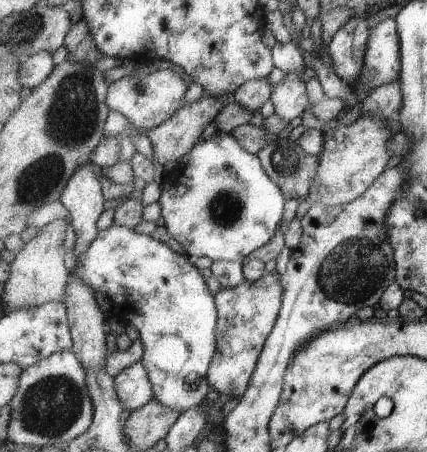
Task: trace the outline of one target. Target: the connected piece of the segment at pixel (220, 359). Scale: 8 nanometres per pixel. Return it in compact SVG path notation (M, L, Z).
M275 270L260 280L245 280L238 287L221 289L215 295L219 322L217 325L217 354L211 363L208 380L218 392L240 399L249 390L251 379L257 370L259 358L265 349L269 335L281 313L285 288L282 275Z

